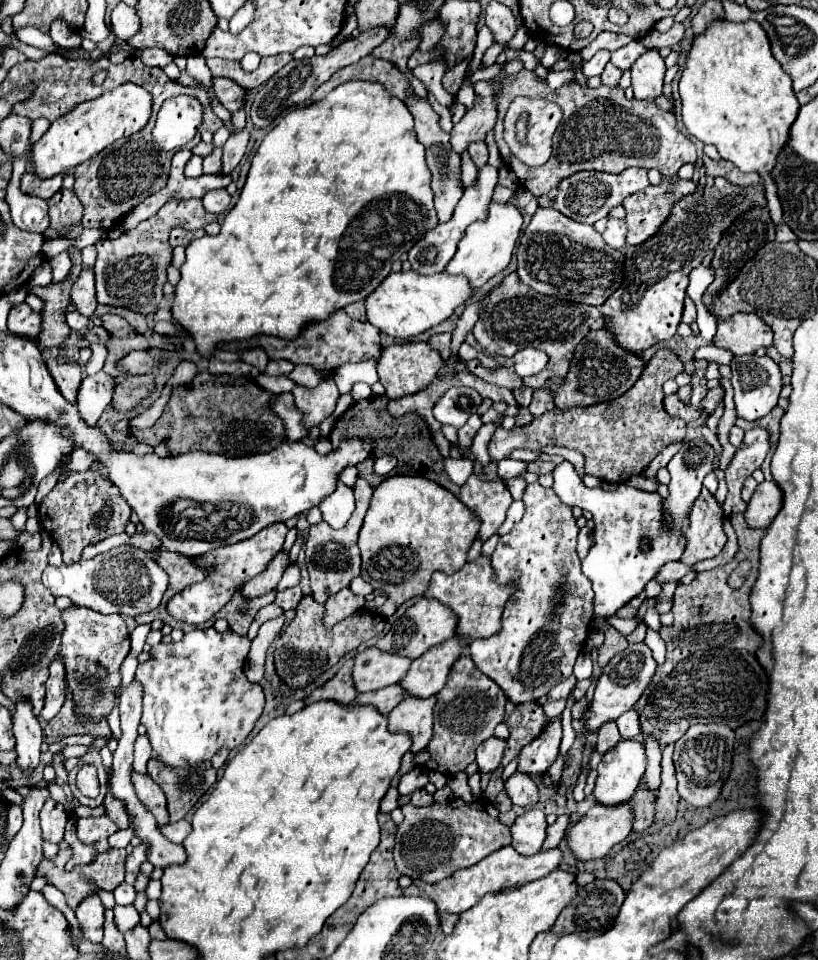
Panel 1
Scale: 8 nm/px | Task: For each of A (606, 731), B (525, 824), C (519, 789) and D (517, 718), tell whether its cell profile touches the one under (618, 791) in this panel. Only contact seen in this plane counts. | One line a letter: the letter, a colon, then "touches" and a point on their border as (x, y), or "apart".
A: touches (612, 748)
B: apart
C: apart
D: apart

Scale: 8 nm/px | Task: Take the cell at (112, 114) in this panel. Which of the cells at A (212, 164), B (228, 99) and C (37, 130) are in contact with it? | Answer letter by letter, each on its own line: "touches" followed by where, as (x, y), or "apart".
A: apart
B: apart
C: touches (42, 134)

